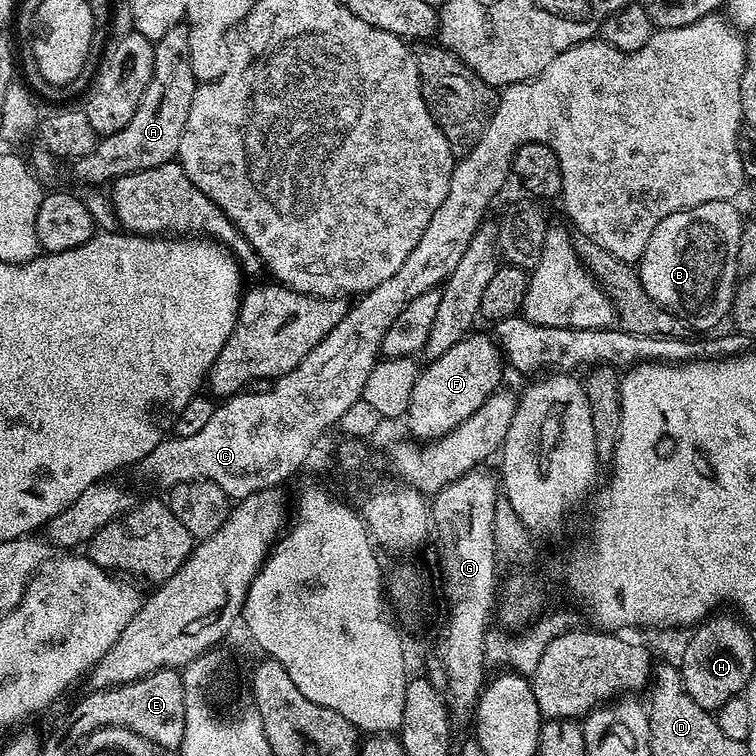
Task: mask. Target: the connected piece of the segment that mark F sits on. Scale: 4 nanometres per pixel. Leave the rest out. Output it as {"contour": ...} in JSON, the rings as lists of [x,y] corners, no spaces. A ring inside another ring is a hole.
{"contour":[[[476,335],[465,336],[457,344],[450,346],[450,350],[442,354],[442,358],[419,369],[406,413],[409,437],[427,442],[445,436],[450,430],[466,422],[466,418],[470,418],[470,414],[474,414],[474,410],[478,410],[478,406],[482,406],[482,402],[486,402],[486,398],[490,398],[501,387],[500,379],[504,376],[506,361],[500,346],[491,335]]]}

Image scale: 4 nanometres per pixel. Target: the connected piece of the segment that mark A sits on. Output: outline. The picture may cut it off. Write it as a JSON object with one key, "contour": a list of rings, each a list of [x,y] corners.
{"contour":[[[174,25],[154,44],[154,74],[134,118],[114,134],[97,139],[94,150],[71,165],[72,172],[84,186],[108,186],[119,176],[134,174],[138,170],[150,170],[154,166],[173,163],[177,159],[182,142],[182,130],[186,130],[186,118],[190,114],[190,102],[198,81],[190,66],[190,45],[187,41],[188,25]]]}

